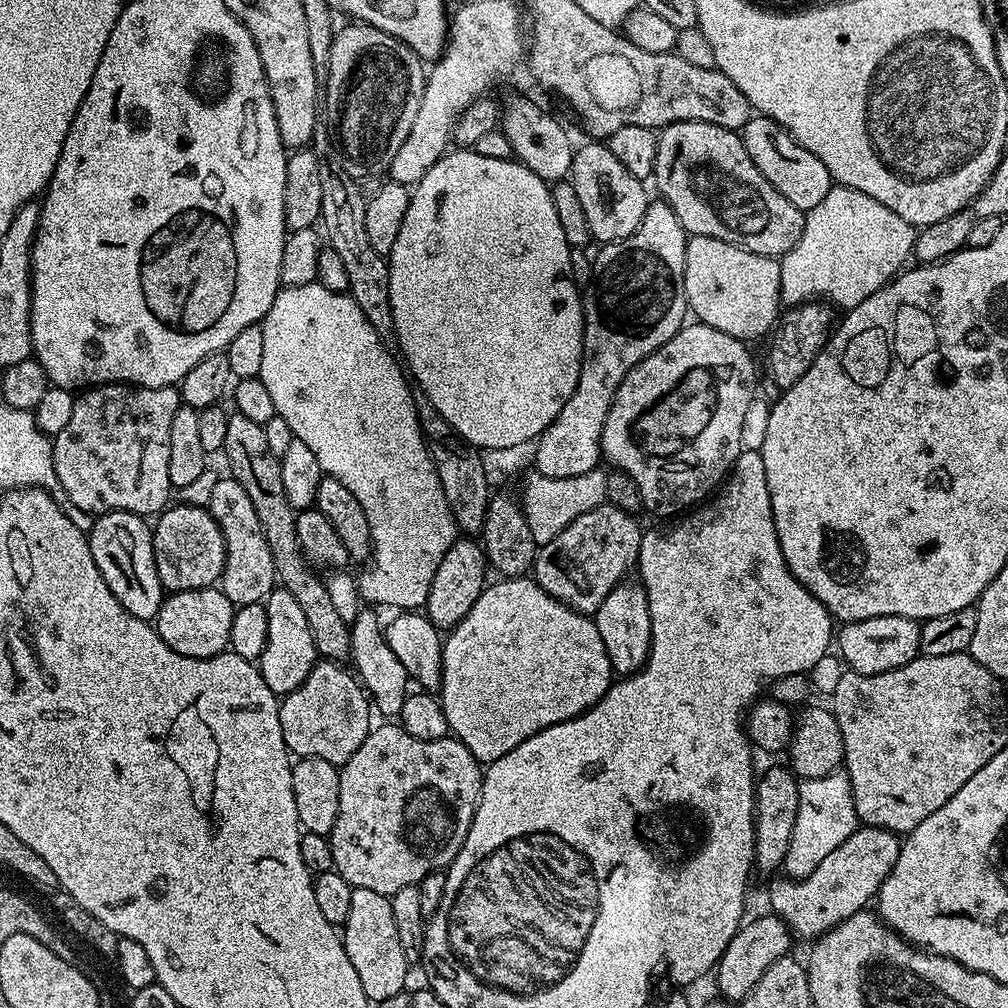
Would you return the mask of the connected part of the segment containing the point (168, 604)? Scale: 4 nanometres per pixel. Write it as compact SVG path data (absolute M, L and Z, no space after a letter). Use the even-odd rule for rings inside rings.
M216 586L174 592L165 595L154 618L154 627L170 650L178 650L186 658L210 658L228 648L233 611L230 598Z

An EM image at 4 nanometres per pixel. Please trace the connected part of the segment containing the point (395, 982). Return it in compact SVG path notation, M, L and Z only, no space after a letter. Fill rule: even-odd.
M353 888L349 916L342 925L342 939L346 958L350 958L358 973L358 982L362 982L368 1001L377 1002L405 991L410 962L406 954L402 954L402 942L398 942L398 929L394 926L394 910L389 897L374 890Z

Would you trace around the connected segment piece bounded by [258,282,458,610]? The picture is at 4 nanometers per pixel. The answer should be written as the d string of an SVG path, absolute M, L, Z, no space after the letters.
M318 282L293 288L281 287L280 293L274 298L274 304L264 315L262 327L264 329L262 334L262 370L258 378L264 383L266 391L270 394L270 399L274 402L277 416L286 418L286 426L290 426L295 439L310 446L314 458L318 458L321 473L330 478L338 478L338 482L342 482L342 486L346 486L346 490L350 490L350 494L354 494L354 498L358 498L362 510L366 510L366 522L370 522L370 534L372 535L370 557L372 569L369 572L359 573L359 599L372 606L385 604L388 608L394 608L393 610L423 609L428 602L430 582L434 582L434 573L438 570L438 562L442 562L442 558L446 558L446 550L450 550L450 546L458 538L458 529L452 520L450 506L446 502L446 494L442 494L442 482L436 473L432 456L428 453L428 447L420 429L420 416L416 413L414 388L401 361L397 359L394 352L394 357L392 357L392 352L388 349L389 345L375 332L374 327L366 320L366 315L362 314L358 302L348 292L326 290L326 286L322 286Z

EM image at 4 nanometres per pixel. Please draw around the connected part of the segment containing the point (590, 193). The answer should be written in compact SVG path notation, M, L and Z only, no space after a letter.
M588 142L572 153L572 170L570 179L574 186L574 194L586 213L586 222L592 231L592 240L601 244L612 244L616 240L630 238L640 229L642 218L646 214L650 197L644 187L645 181L634 178L618 158L609 150L607 143Z

